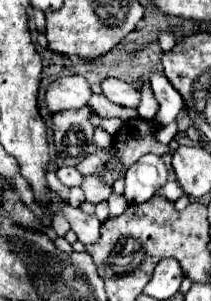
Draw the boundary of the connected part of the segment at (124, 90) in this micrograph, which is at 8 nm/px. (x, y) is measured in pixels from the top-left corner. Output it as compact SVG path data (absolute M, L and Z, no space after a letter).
M104 78L100 88L102 88L104 96L114 104L120 104L126 108L136 108L140 102L140 92L134 90L132 84L122 82L118 78Z

